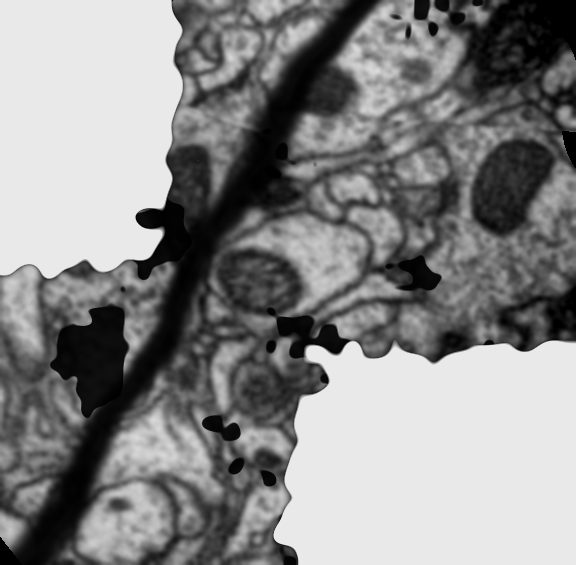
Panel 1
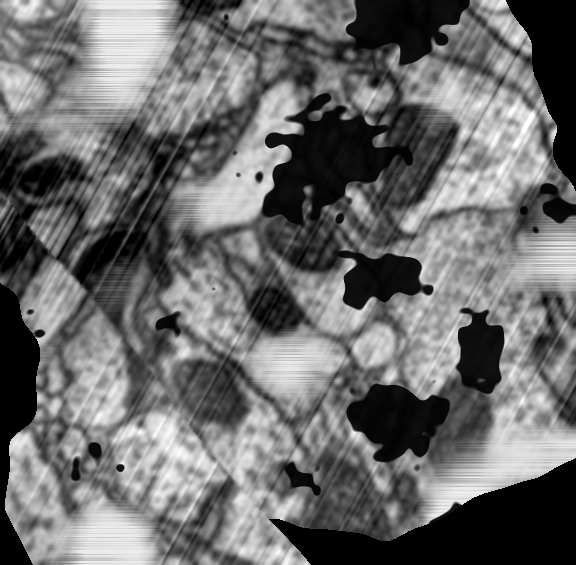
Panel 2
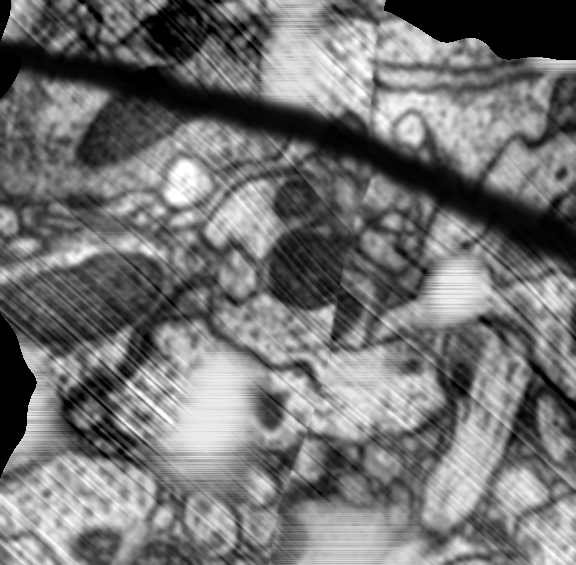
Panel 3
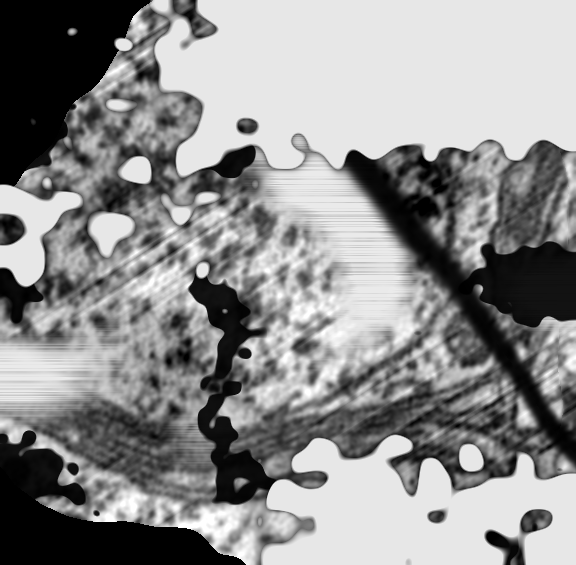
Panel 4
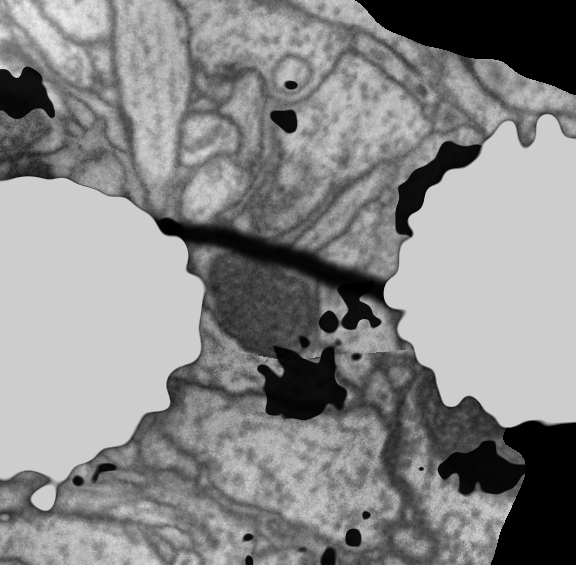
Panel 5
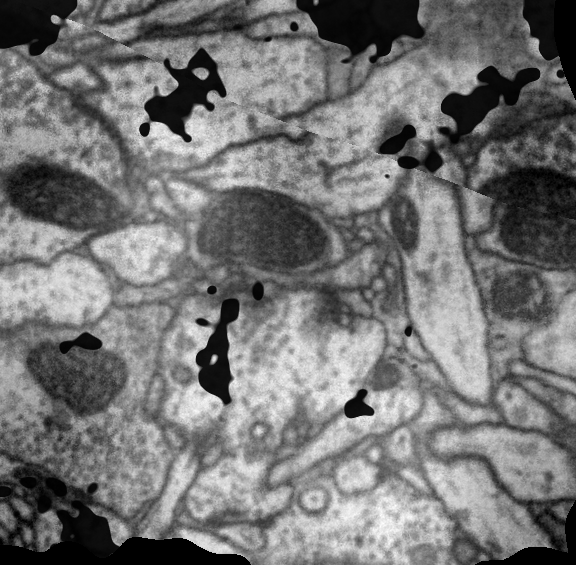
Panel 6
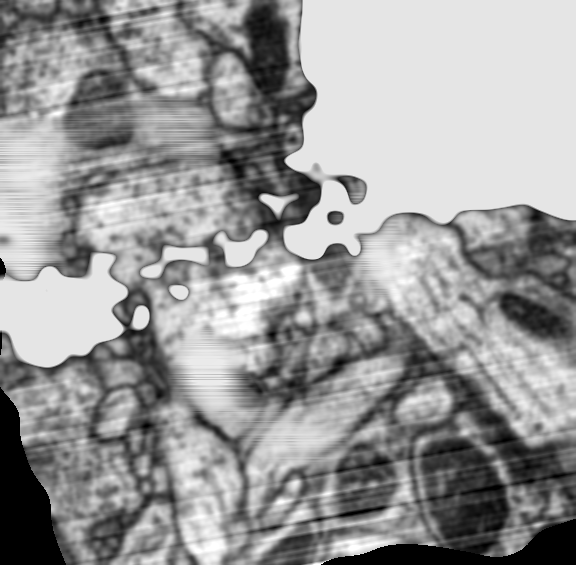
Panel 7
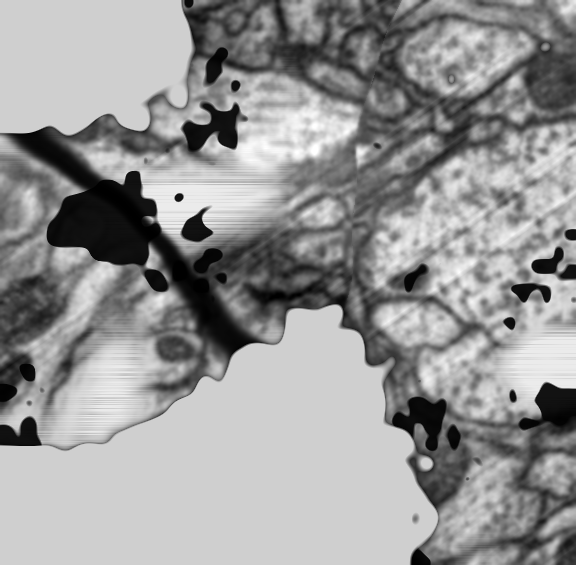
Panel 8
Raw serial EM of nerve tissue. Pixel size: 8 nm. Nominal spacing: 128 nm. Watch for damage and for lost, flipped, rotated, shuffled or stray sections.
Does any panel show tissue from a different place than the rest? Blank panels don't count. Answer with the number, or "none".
4

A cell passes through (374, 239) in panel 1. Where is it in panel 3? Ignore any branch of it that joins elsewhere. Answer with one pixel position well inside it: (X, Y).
(186, 182)

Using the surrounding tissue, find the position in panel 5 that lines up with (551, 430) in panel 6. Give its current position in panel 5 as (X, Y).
(54, 38)

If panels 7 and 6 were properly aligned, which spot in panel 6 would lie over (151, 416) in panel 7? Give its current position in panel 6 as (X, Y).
(374, 471)

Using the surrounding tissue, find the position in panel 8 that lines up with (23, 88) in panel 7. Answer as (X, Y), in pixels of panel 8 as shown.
(486, 518)

